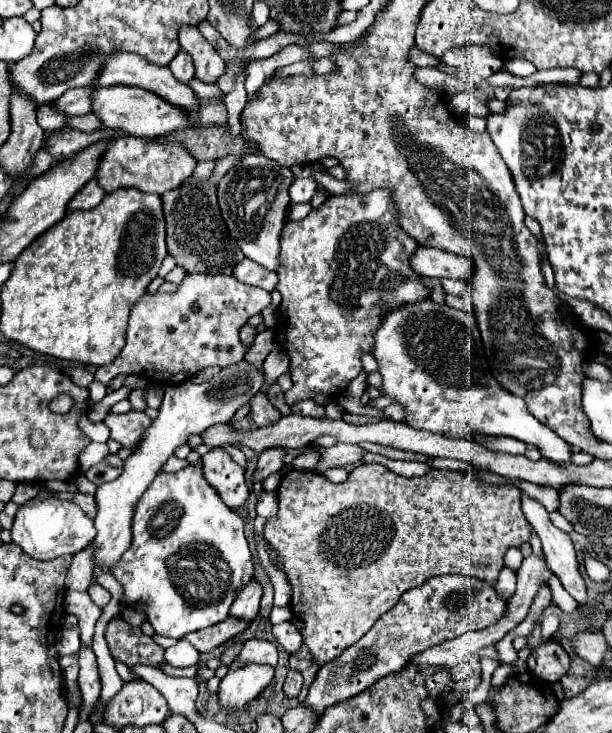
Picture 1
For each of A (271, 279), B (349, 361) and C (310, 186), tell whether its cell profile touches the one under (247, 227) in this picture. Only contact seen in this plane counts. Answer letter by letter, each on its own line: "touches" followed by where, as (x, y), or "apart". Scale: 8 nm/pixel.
A: touches (261, 265)
B: touches (279, 247)
C: touches (288, 191)

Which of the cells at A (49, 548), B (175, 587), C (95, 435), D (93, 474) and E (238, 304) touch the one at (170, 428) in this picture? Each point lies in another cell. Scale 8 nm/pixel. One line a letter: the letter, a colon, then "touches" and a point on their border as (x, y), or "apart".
A: touches (95, 529)
B: touches (132, 517)
C: apart
D: touches (115, 478)
E: touches (176, 383)

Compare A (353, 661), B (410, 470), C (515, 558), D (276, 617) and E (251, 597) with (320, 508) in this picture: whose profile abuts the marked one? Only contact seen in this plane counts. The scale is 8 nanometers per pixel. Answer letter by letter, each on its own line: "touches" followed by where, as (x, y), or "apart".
A: touches (397, 602)
B: touches (394, 471)
C: touches (505, 554)
D: touches (291, 610)
E: apart

